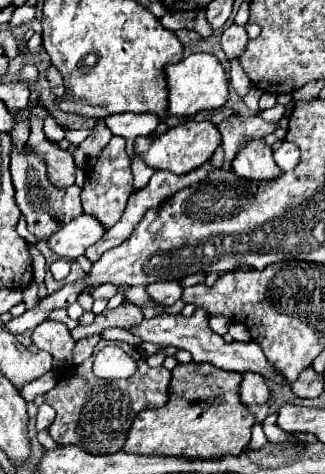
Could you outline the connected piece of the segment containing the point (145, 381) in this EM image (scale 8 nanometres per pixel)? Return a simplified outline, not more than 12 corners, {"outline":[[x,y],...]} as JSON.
{"outline":[[90,358],[46,394],[60,446],[120,452],[136,414],[168,402],[170,370],[132,378]]}

